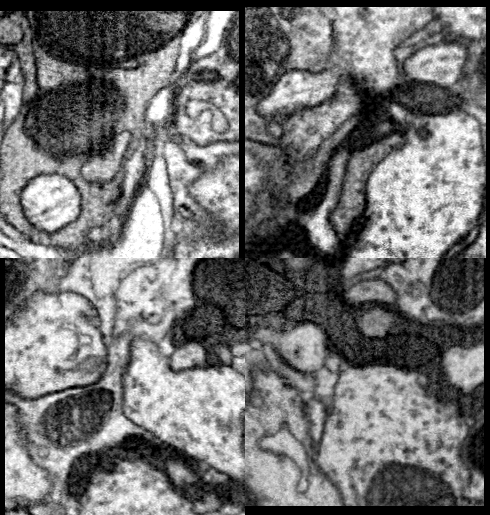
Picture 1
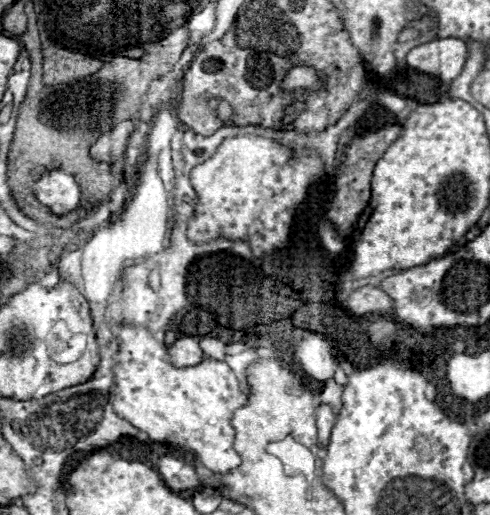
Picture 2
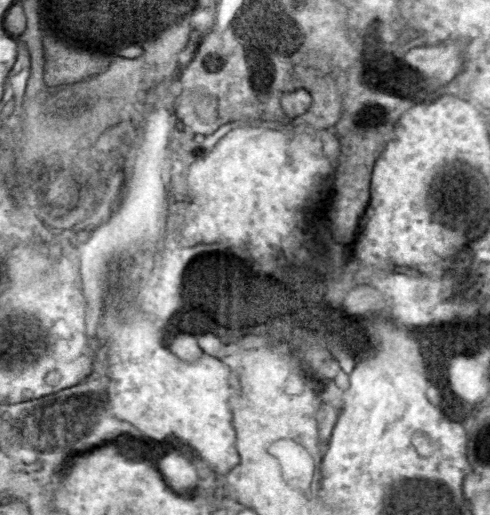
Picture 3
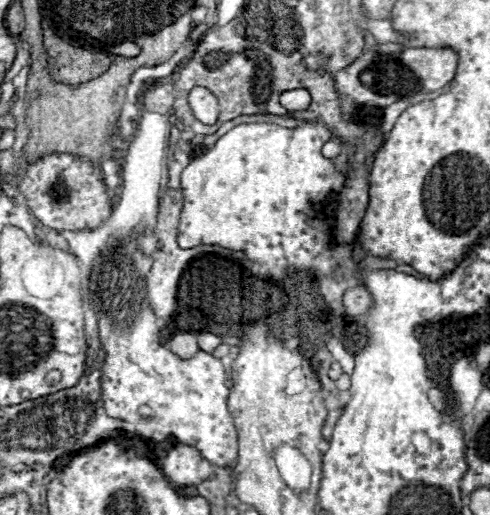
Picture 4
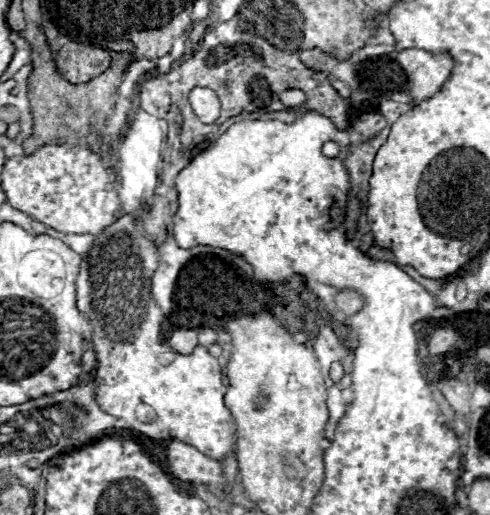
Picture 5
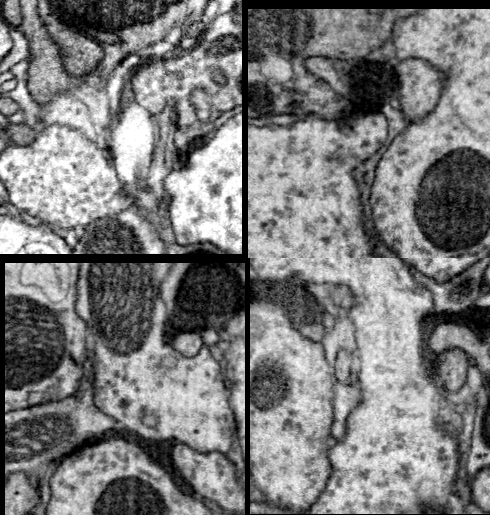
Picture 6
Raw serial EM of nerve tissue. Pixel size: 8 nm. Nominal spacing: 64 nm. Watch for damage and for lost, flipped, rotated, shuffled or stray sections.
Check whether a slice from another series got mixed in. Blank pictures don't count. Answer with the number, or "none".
none

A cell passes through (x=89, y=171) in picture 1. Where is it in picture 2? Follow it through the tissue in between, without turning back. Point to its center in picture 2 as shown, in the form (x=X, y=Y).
(x=112, y=146)

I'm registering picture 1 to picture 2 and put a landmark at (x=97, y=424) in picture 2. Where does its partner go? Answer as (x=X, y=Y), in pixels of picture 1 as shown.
(x=102, y=424)

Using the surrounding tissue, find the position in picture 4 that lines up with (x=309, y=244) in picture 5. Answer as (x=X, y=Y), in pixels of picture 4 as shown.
(x=309, y=244)

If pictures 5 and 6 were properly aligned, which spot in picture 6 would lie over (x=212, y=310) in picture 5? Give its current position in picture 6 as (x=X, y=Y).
(x=216, y=315)

